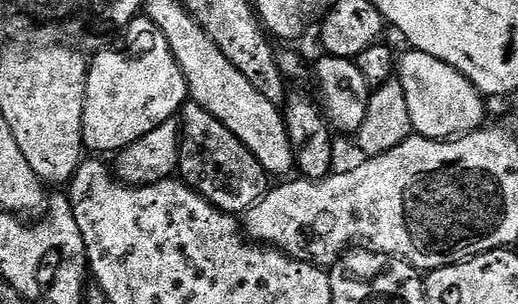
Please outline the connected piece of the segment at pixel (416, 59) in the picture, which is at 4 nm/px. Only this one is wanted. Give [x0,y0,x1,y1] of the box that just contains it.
[398,48,485,140]

